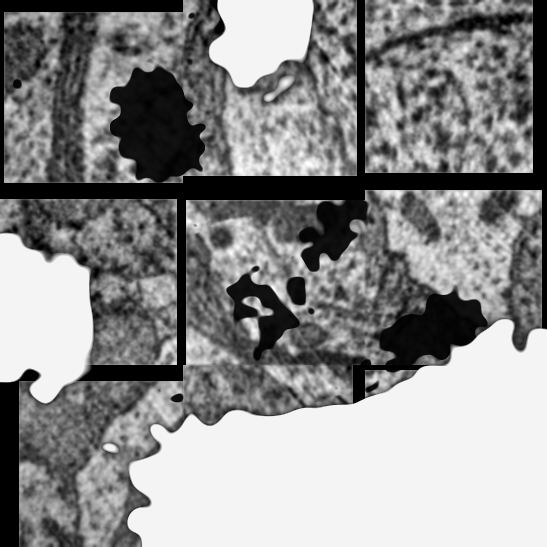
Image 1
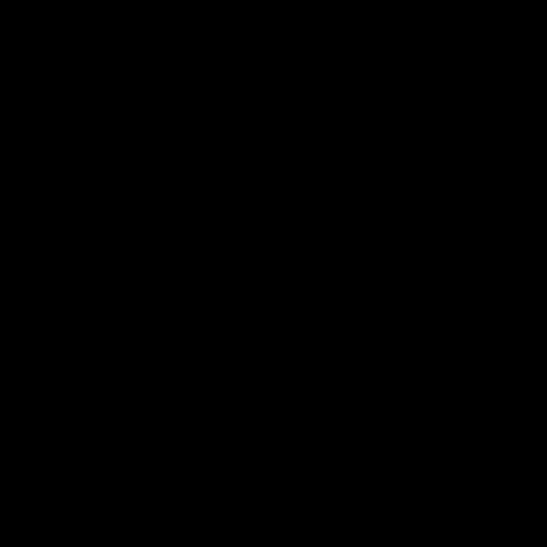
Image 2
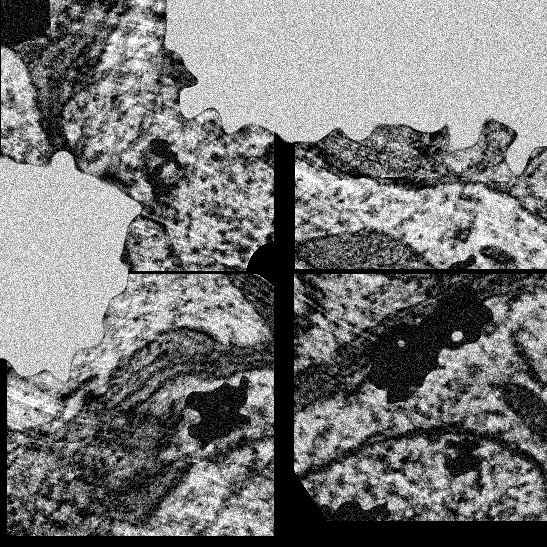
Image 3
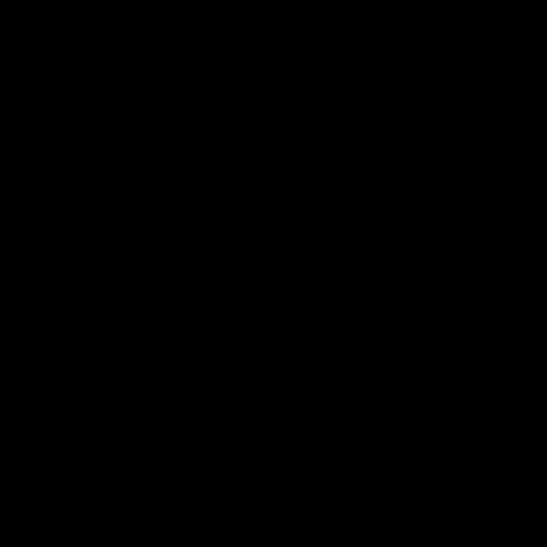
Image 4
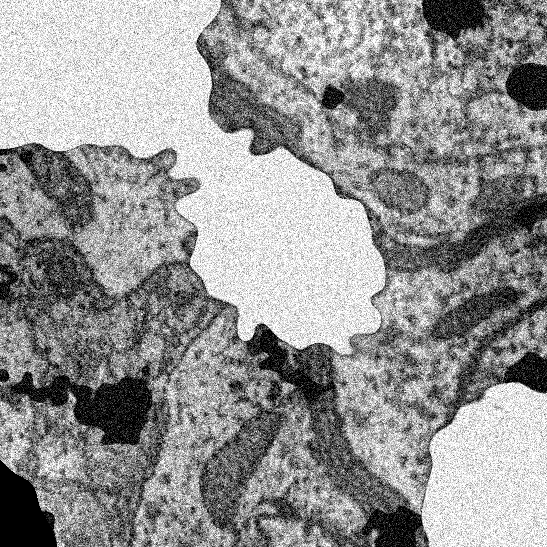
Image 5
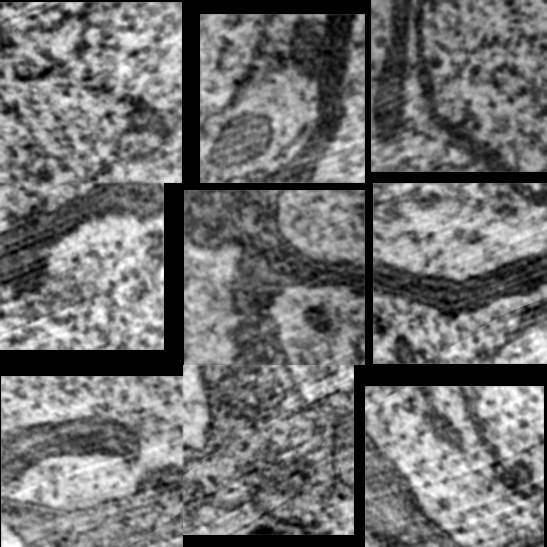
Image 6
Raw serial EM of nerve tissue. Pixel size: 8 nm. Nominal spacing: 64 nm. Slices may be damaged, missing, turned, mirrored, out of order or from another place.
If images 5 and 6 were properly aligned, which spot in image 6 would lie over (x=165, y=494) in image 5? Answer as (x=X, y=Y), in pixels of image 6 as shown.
(x=434, y=482)

